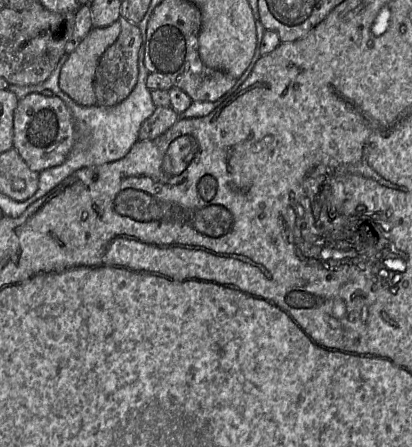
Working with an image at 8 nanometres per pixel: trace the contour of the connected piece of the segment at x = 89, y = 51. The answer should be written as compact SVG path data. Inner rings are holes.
M119 20L107 27L93 27L68 55L58 84L76 103L87 107L96 105L93 87L96 68L104 51L117 40L120 31Z

